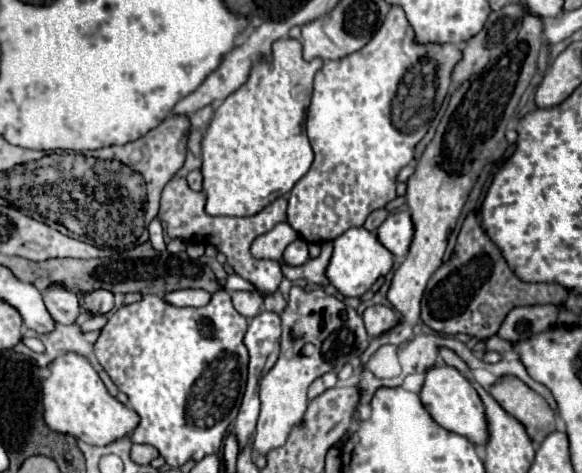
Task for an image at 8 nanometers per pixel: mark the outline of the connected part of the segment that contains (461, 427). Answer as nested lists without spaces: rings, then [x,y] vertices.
[[[436,366],[426,372],[426,382],[420,390],[420,400],[424,408],[430,412],[430,416],[446,430],[456,432],[460,436],[466,436],[472,444],[480,446],[486,444],[488,428],[486,428],[486,416],[484,416],[484,404],[474,390],[474,386],[452,366]]]

